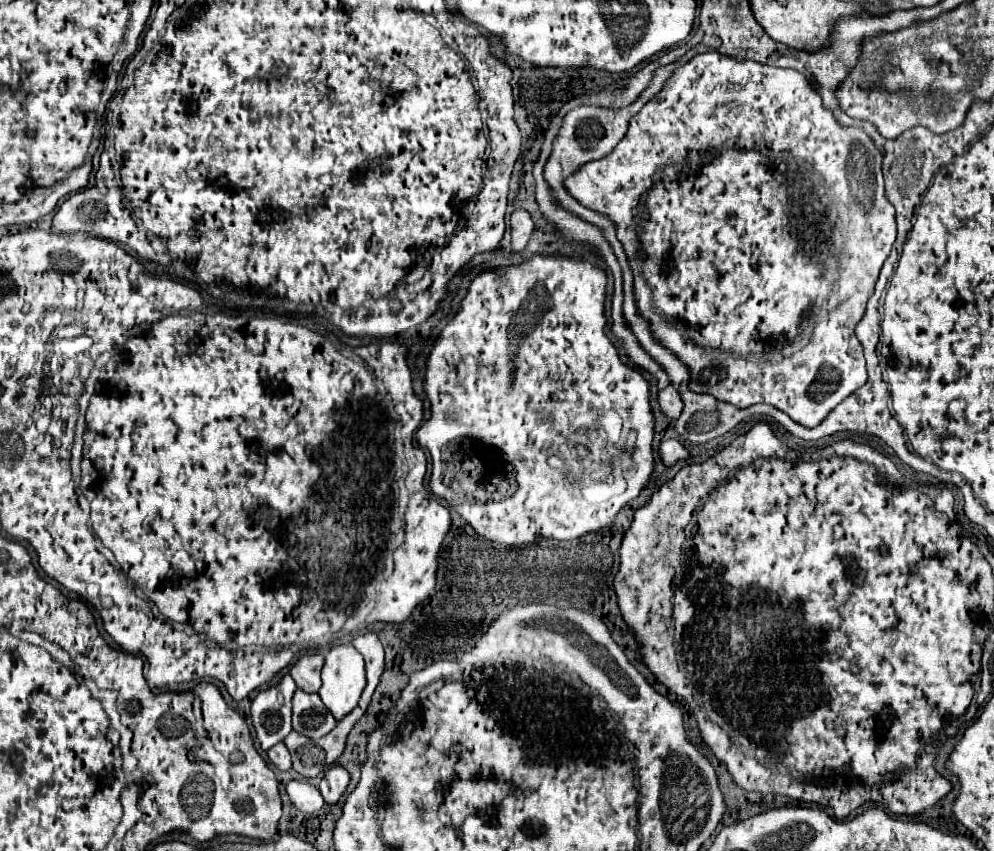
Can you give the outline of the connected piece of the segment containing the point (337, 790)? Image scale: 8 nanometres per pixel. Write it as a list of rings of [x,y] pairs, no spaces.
[[[335,764],[333,768],[327,768],[327,772],[323,774],[323,778],[319,782],[319,790],[321,790],[325,802],[333,804],[347,790],[347,784],[349,784],[349,772],[343,766]]]

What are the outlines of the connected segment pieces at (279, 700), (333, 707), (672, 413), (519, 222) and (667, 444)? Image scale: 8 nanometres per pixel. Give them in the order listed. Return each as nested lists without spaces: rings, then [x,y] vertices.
[[[289,674],[277,686],[261,690],[251,702],[251,720],[263,750],[271,748],[291,732],[291,696],[297,690]]]
[[[337,644],[325,654],[319,696],[337,720],[349,714],[365,688],[365,662],[351,644]]]
[[[669,384],[667,388],[663,388],[663,390],[659,392],[657,400],[659,400],[661,410],[663,410],[671,420],[677,420],[677,418],[681,416],[681,412],[683,412],[683,400],[681,400],[679,390],[677,390],[673,384]]]
[[[517,208],[511,214],[511,246],[513,250],[523,250],[529,242],[529,236],[533,232],[535,224],[531,220],[531,214],[523,208]]]
[[[663,440],[659,450],[661,450],[661,458],[667,466],[673,466],[677,460],[685,460],[691,456],[691,452],[679,440]]]

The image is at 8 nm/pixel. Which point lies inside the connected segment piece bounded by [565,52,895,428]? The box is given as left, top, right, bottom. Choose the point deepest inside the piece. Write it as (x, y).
(708, 226)

